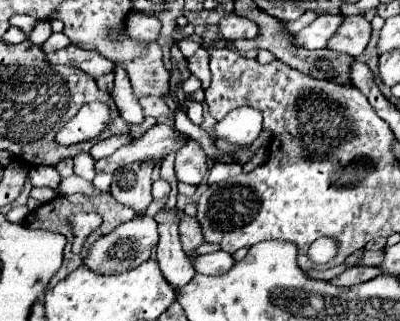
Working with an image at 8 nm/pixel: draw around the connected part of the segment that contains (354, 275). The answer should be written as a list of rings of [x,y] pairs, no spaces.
[[[361,265],[361,267],[347,269],[339,277],[331,279],[331,283],[339,285],[339,287],[351,287],[351,285],[357,285],[357,283],[363,283],[363,281],[369,281],[369,279],[375,279],[377,275],[381,275],[381,269],[379,267],[365,267],[365,265]]]

